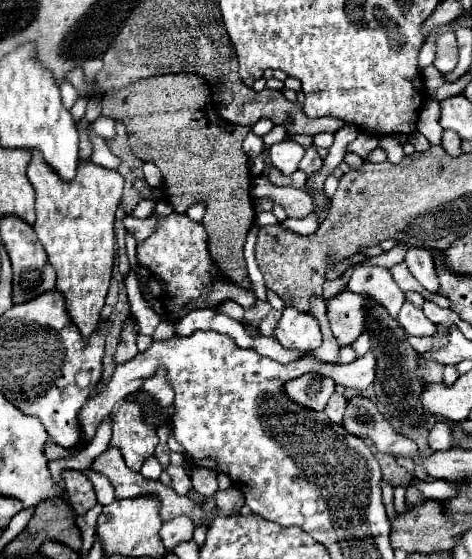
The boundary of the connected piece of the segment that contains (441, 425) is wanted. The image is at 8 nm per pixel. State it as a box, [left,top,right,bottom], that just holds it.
[428,421,454,451]

